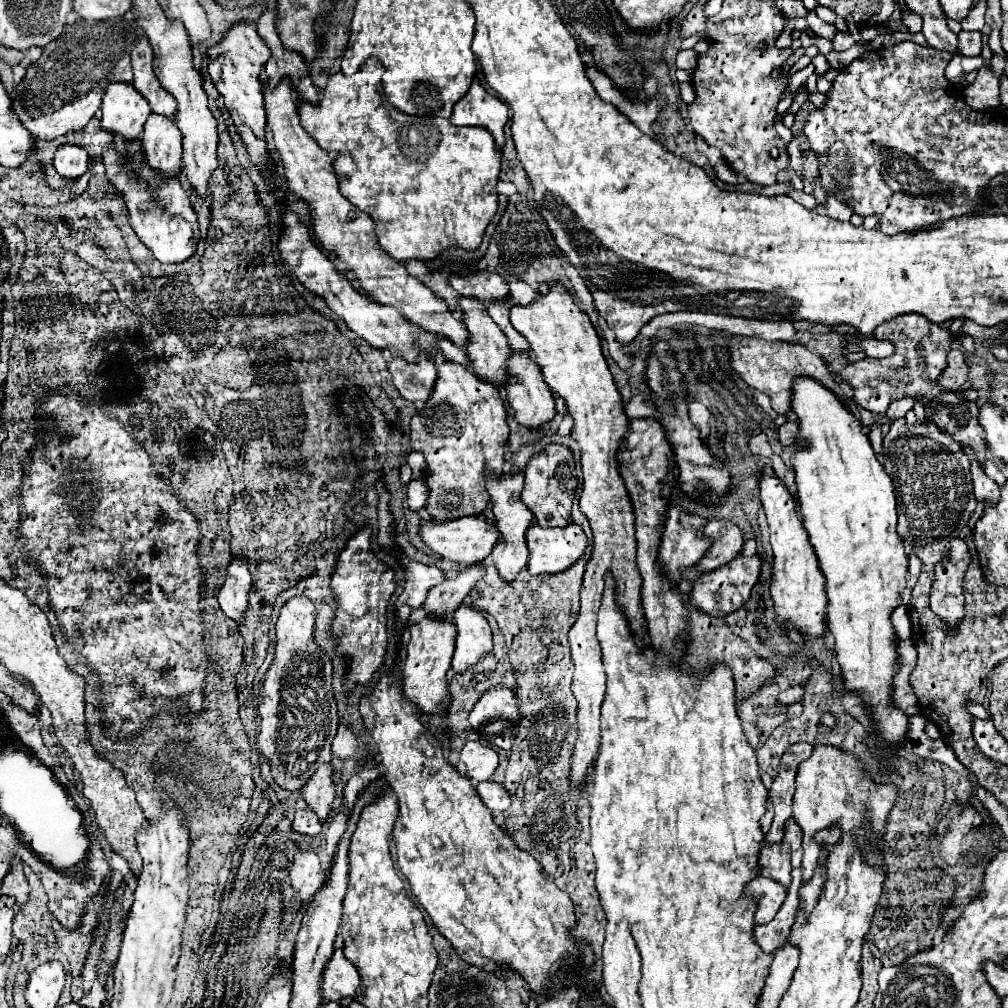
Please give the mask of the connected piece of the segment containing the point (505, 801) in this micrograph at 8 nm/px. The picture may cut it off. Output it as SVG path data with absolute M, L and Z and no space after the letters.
M480 782L478 784L478 794L482 798L482 802L492 810L506 810L510 806L510 794L504 790L504 786L496 784L496 782Z

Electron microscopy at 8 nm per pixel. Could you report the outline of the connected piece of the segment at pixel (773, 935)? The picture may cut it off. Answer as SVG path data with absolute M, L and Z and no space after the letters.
M794 868L792 870L792 884L788 888L788 896L786 896L782 908L778 910L778 914L774 916L774 920L754 928L756 942L760 944L760 948L764 948L764 952L772 952L772 950L776 952L780 946L784 946L788 942L790 928L792 928L794 916L796 916L800 886L802 886L802 870Z

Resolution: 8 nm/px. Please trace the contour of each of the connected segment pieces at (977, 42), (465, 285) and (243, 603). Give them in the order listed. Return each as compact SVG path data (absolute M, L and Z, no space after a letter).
M960 32L956 54L962 56L978 56L982 52L982 34L980 32Z
M478 270L468 276L452 276L450 286L466 298L478 298L484 306L494 300L504 300L510 294L508 284L496 274L488 270Z
M234 558L228 566L226 582L224 582L222 590L218 592L218 604L220 604L222 612L230 620L234 620L238 626L242 626L246 620L250 586L252 586L252 576L248 572L246 560Z

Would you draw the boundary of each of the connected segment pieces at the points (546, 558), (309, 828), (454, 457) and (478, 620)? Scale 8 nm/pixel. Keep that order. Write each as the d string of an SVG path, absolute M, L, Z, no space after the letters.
M534 524L528 530L528 548L528 572L532 572L532 576L560 574L584 556L586 534L578 524L568 524L568 528L554 530L544 530Z
M298 810L292 822L292 830L306 834L306 836L316 836L320 834L320 820L316 820L316 814L312 810Z
M436 352L438 380L434 394L424 410L410 422L410 440L416 452L422 452L428 464L426 486L428 500L424 510L428 520L446 522L462 516L478 516L490 502L486 490L486 472L500 476L504 466L504 444L508 440L508 424L504 400L498 388L482 382L468 368L446 364Z
M464 604L454 612L452 622L458 632L452 668L454 672L462 672L492 650L492 630L478 610Z

